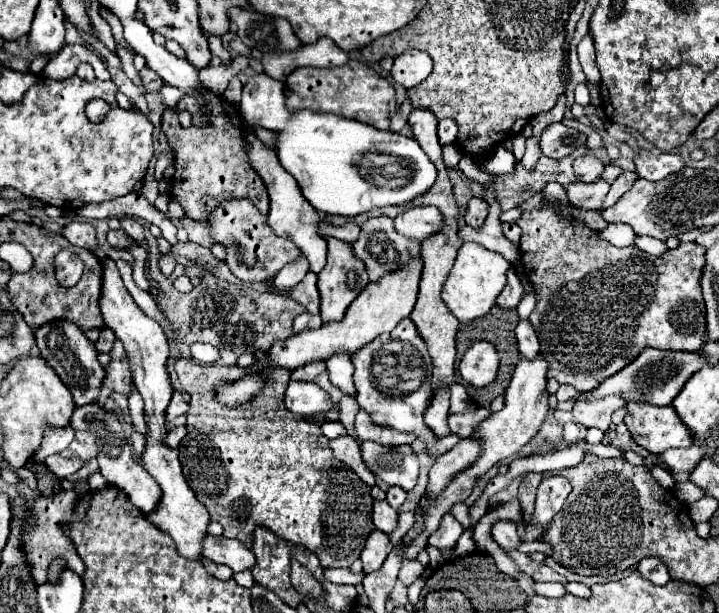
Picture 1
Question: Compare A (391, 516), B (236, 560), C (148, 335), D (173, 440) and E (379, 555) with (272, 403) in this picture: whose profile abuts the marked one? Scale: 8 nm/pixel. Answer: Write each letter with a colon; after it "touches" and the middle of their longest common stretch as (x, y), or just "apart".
A: touches (372, 516)
B: touches (237, 540)
C: touches (191, 488)
D: touches (186, 434)
E: touches (365, 542)

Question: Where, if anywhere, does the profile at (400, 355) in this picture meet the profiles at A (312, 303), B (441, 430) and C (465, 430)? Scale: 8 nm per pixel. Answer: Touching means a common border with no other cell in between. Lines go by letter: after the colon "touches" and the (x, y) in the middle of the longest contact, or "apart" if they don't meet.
A: apart
B: touches (427, 424)
C: touches (456, 435)

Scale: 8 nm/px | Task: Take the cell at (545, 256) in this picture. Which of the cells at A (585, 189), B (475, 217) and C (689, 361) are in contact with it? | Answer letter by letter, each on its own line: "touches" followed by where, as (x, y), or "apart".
A: touches (567, 197)
B: apart
C: touches (637, 356)

